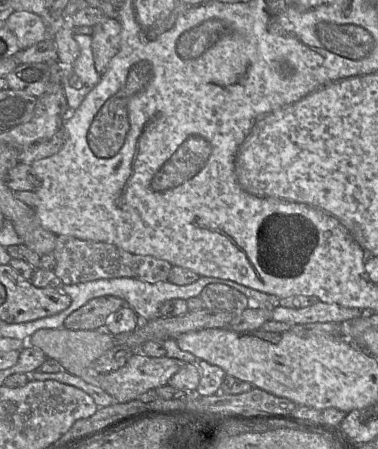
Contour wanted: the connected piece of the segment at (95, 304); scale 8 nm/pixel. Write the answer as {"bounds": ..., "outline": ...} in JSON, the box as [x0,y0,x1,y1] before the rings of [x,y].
{"bounds":[64,296,126,330],"outline":[[[115,296],[93,298],[72,312],[64,321],[69,330],[103,330],[109,316],[126,306],[123,299]]]}

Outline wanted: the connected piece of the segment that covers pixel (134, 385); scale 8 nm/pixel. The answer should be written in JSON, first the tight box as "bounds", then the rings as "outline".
{"bounds":[99,351,184,403],"outline":[[[135,351],[123,367],[99,374],[100,388],[119,403],[129,402],[148,390],[168,384],[184,363],[167,355],[149,357]]]}

